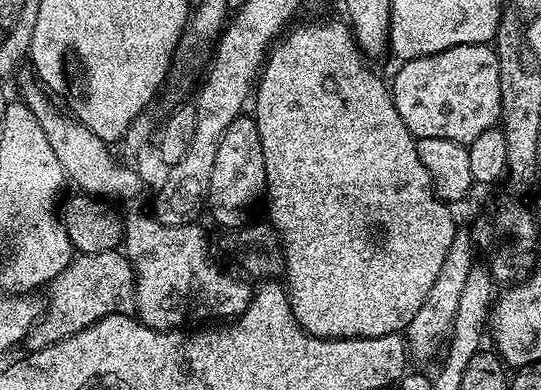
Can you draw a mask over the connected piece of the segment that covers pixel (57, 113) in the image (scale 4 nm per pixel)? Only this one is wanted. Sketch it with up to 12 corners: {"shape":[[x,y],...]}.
{"shape":[[34,78],[21,102],[83,193],[123,199],[135,310],[154,331],[234,321],[253,287],[211,260],[199,225],[170,227]]}

